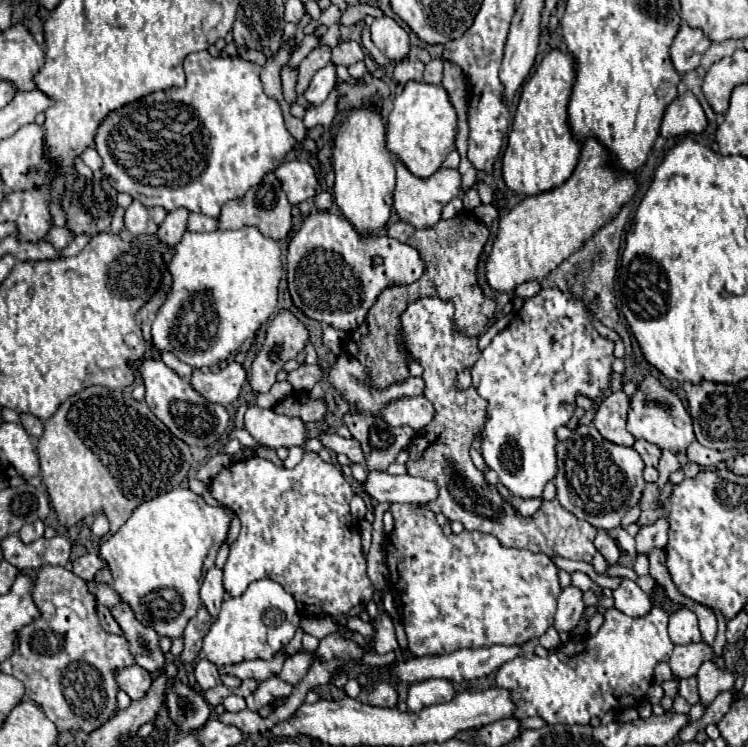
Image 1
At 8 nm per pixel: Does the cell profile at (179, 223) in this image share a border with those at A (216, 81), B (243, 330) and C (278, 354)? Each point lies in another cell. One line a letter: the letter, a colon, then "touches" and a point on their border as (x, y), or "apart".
A: touches (178, 208)
B: touches (179, 239)
C: apart

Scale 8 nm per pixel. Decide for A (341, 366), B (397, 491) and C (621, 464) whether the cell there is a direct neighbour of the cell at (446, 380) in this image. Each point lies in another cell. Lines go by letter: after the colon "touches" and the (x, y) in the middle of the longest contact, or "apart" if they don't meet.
A: touches (423, 384)
B: touches (430, 481)
C: touches (574, 514)

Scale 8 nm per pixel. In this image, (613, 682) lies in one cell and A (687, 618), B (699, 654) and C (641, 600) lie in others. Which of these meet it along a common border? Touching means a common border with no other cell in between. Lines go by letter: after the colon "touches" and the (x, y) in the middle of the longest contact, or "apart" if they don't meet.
A: touches (668, 632)
B: touches (671, 653)
C: touches (631, 615)

